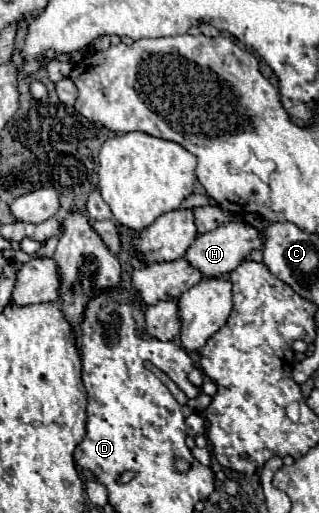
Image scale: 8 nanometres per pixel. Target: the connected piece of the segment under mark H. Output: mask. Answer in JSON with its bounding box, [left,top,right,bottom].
[184,221,262,279]

